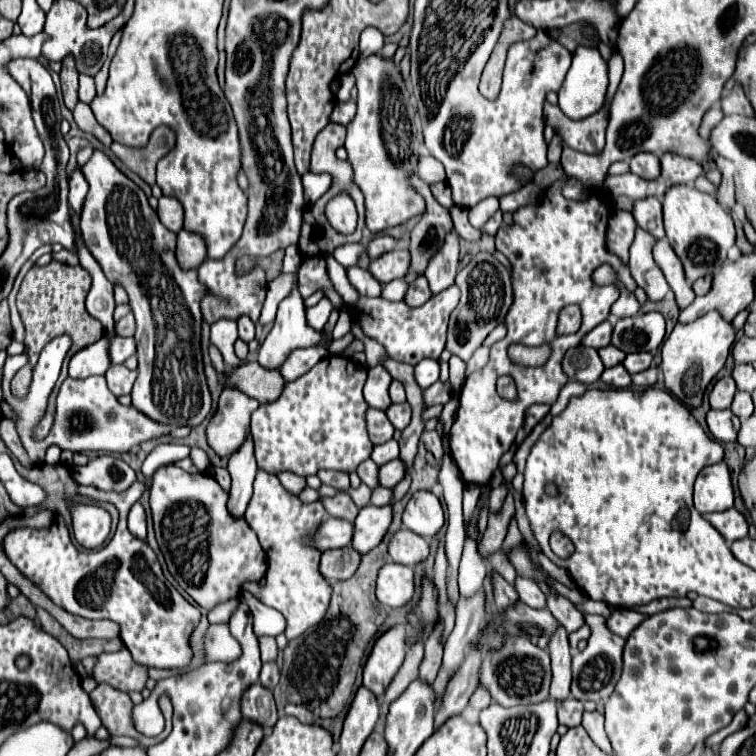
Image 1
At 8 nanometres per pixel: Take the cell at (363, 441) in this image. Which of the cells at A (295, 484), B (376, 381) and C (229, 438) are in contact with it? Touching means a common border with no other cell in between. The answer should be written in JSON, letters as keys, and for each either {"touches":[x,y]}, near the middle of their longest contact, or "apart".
{"A":{"touches":[292,473]},"B":{"touches":[362,389]},"C":{"touches":[250,417]}}

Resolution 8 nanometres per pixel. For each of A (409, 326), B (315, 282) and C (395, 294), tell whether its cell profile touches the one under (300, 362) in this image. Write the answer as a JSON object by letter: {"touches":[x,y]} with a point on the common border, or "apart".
{"A":"apart","B":"apart","C":"apart"}

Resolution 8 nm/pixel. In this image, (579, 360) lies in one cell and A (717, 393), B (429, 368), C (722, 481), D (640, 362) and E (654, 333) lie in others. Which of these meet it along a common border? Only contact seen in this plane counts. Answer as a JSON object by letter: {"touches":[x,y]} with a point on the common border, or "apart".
{"A":"apart","B":"apart","C":"apart","D":"apart","E":"apart"}

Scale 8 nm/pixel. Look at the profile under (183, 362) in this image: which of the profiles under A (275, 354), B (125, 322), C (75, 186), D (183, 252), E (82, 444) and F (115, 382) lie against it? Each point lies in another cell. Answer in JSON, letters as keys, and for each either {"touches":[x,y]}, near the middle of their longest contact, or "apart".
{"A":"apart","B":{"touches":[135,322]},"C":{"touches":[87,190]},"D":{"touches":[176,257]},"E":{"touches":[148,417]},"F":{"touches":[134,381]}}

